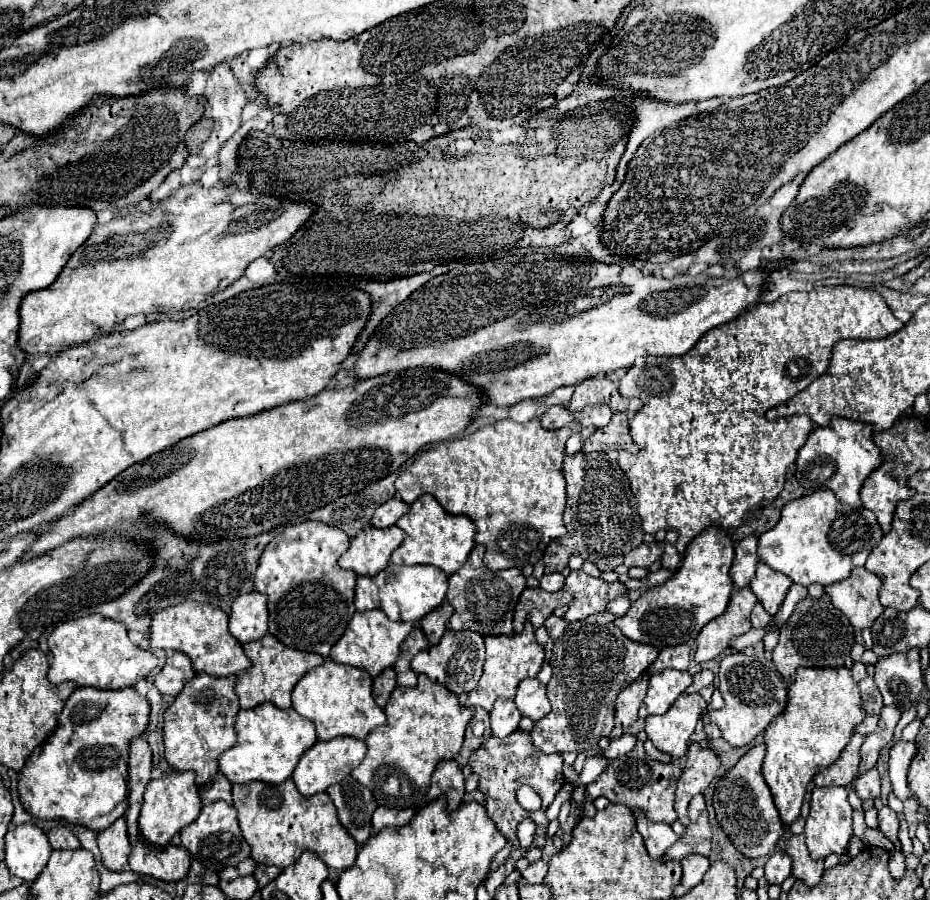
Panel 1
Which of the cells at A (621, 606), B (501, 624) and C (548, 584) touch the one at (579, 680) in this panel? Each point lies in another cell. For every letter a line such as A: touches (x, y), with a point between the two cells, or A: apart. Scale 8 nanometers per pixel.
A: touches (611, 612)
B: apart
C: apart

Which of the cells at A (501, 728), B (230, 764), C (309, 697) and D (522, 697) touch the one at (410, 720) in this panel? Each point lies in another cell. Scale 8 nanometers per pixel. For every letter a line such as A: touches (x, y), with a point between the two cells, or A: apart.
A: apart
B: apart
C: touches (378, 726)
D: apart

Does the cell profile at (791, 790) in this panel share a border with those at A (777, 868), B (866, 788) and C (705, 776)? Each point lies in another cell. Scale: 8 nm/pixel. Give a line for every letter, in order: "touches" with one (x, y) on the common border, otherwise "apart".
A: apart
B: apart
C: apart

